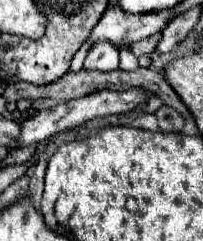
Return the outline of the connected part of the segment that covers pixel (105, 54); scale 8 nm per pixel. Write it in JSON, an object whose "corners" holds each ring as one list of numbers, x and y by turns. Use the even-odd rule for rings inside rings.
{"corners":[[96,42,84,60,84,68,100,72,118,70,118,48,112,42]]}

